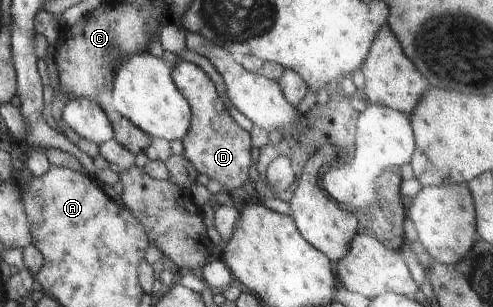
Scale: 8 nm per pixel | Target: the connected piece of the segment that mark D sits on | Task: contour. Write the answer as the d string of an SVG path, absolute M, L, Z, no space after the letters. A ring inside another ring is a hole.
M181 61L174 65L172 77L175 86L186 98L191 107L191 129L182 139L183 156L196 168L198 173L204 173L209 179L222 183L226 190L244 191L250 188L249 170L252 165L250 151L253 141L251 134L241 128L216 92L210 77L196 64Z

